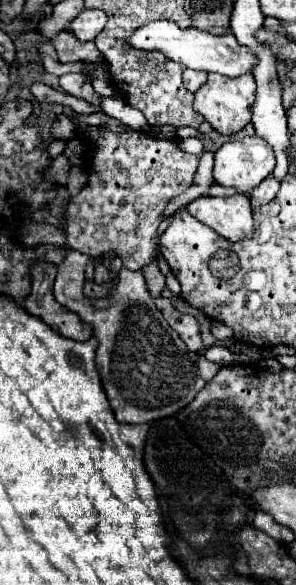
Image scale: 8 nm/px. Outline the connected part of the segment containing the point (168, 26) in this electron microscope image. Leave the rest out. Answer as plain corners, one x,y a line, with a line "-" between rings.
151,20
145,26
133,30
133,34
127,38
127,44
131,44
137,50
155,50
163,52
169,60
175,60
179,64
185,64
193,70
205,70
205,72
219,72
223,76
241,76
251,72
255,64
255,56
241,46
233,34
209,34
197,28
179,28
179,24
171,20

